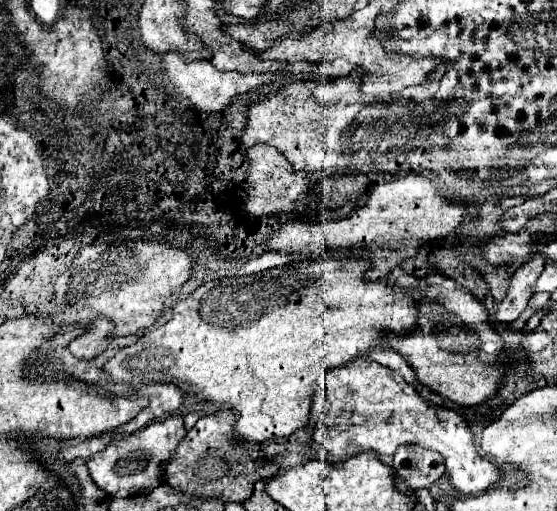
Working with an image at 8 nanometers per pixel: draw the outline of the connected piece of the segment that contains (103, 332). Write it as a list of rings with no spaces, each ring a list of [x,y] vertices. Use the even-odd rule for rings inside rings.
[[[103,320],[99,328],[95,328],[95,332],[87,332],[85,336],[75,338],[69,344],[71,354],[77,360],[93,360],[95,356],[103,354],[105,348],[109,346],[109,332],[111,332],[113,324],[109,324],[109,320]]]

